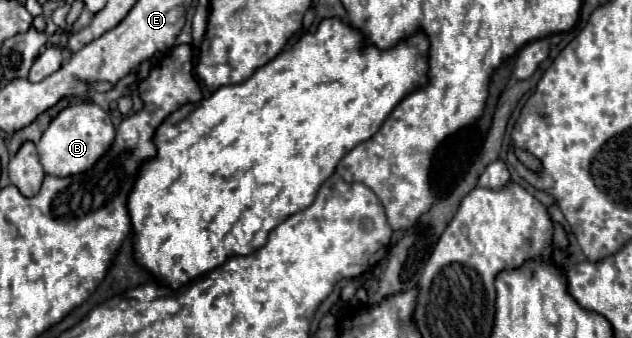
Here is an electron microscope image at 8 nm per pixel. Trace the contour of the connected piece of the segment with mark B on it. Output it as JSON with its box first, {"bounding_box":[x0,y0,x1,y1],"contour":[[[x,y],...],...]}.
{"bounding_box":[36,104,116,178],"contour":[[[70,104],[52,120],[52,124],[44,130],[40,142],[36,144],[40,164],[44,166],[46,174],[62,178],[86,172],[112,146],[114,134],[116,130],[110,122],[110,116],[98,104]]]}

